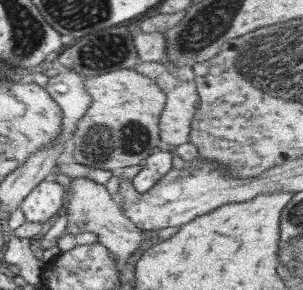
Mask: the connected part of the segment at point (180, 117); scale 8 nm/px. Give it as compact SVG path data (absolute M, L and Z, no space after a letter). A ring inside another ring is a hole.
M149 61L139 63L135 71L151 79L165 95L166 100L158 119L161 143L171 148L187 142L189 125L198 101L193 81L175 79L164 66Z

